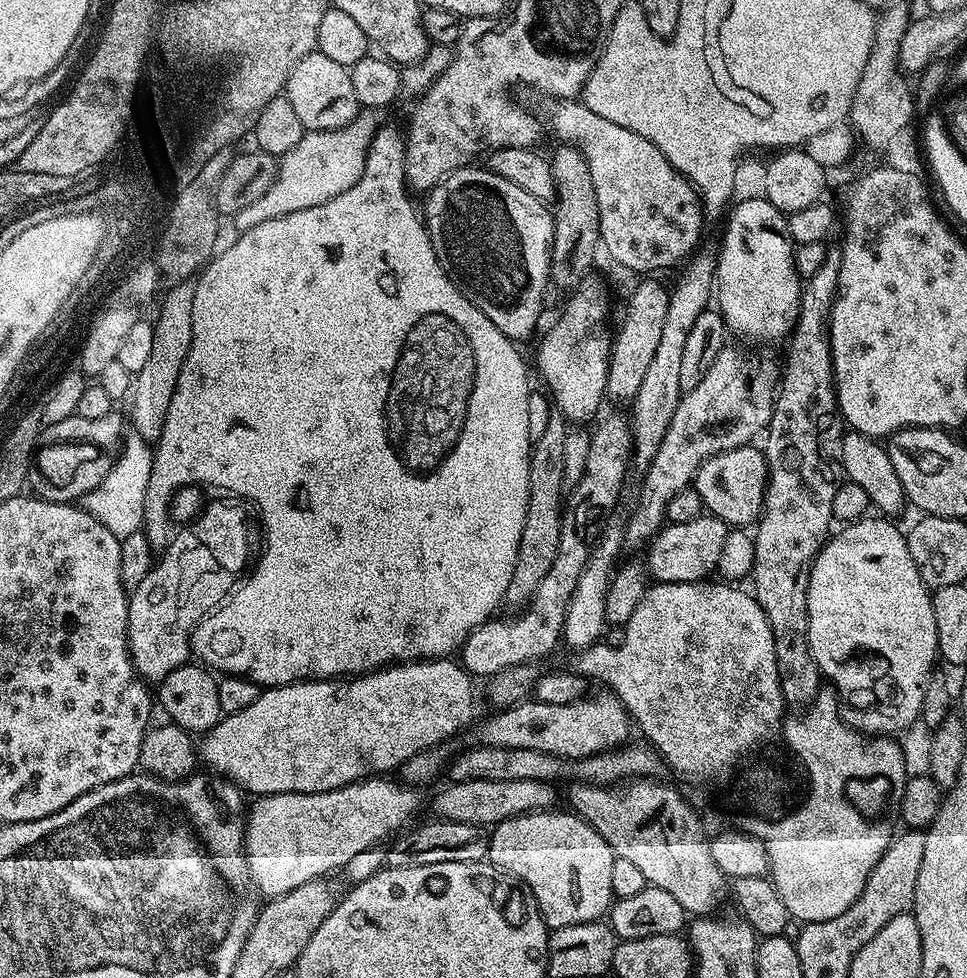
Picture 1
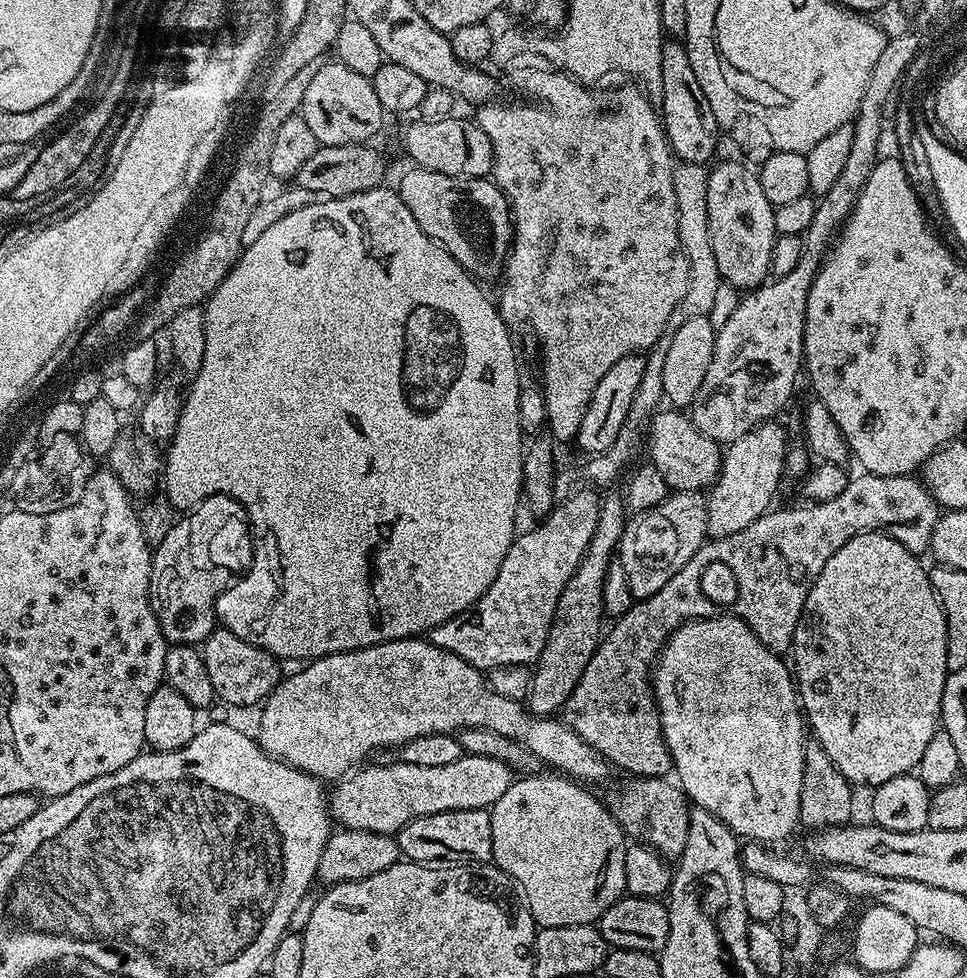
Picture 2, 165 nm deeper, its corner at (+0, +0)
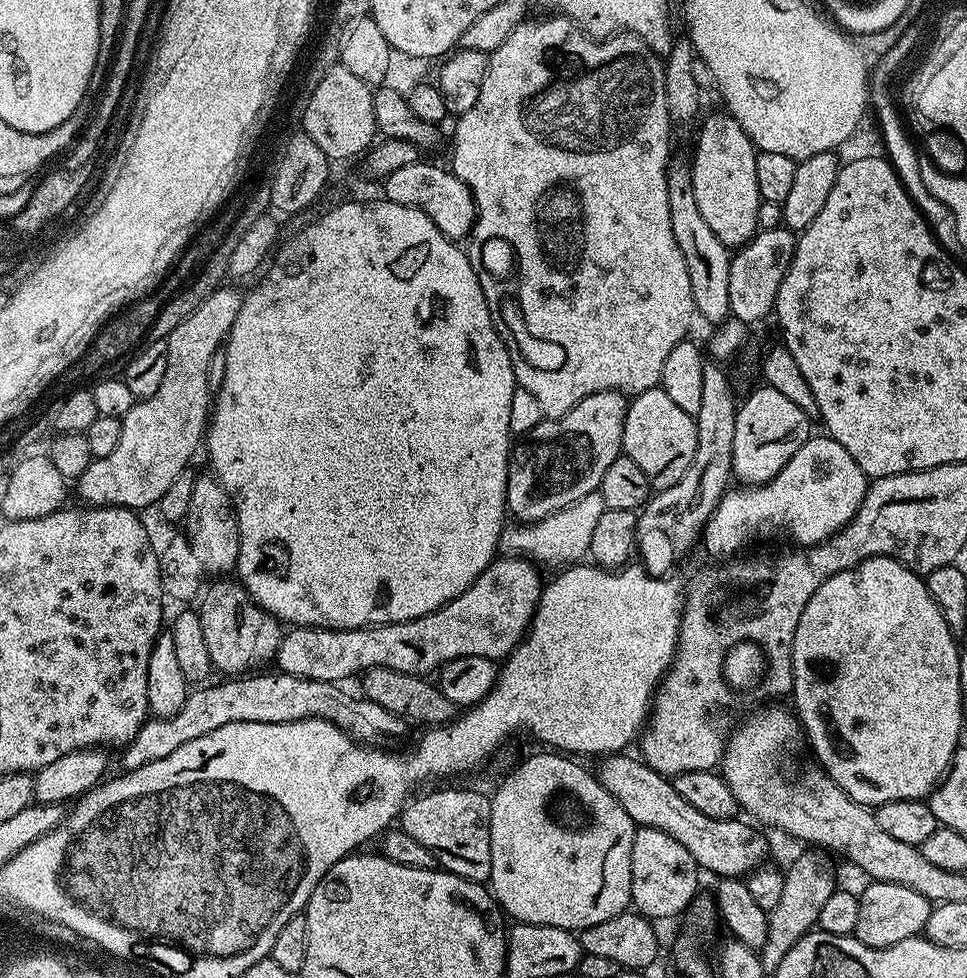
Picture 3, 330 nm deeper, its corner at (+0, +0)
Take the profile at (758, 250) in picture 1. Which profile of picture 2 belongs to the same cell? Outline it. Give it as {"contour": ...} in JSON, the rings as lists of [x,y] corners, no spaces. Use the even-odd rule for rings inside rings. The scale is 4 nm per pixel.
{"contour":[[[724,160],[708,173],[706,201],[710,242],[713,243],[721,281],[732,284],[737,290],[751,290],[769,279],[778,233],[774,226],[774,206],[766,194],[762,194],[759,175],[747,163],[736,160]]]}

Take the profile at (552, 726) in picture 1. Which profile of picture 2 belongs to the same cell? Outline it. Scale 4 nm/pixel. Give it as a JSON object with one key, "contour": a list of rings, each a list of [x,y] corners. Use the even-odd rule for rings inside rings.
{"contour":[[[871,474],[853,475],[842,490],[842,494],[834,494],[834,498],[819,502],[805,503],[805,508],[780,508],[769,510],[759,516],[746,530],[738,530],[738,534],[730,534],[721,540],[709,539],[658,590],[658,594],[650,594],[650,598],[636,600],[626,610],[626,614],[615,617],[612,629],[603,633],[596,653],[590,658],[586,670],[582,670],[582,678],[578,678],[578,686],[570,694],[562,709],[563,719],[569,728],[577,732],[583,740],[598,754],[602,754],[609,765],[625,768],[629,777],[659,776],[667,777],[673,771],[670,750],[664,741],[660,725],[660,711],[656,705],[656,694],[652,691],[652,674],[654,665],[664,643],[672,637],[673,632],[686,620],[703,618],[713,611],[708,596],[704,593],[704,572],[712,572],[716,567],[725,568],[736,583],[736,601],[731,611],[751,626],[754,634],[771,652],[784,654],[792,647],[792,639],[800,621],[802,610],[806,606],[806,598],[818,582],[818,574],[822,574],[822,566],[850,542],[863,532],[884,532],[890,538],[902,542],[906,550],[917,554],[927,553],[932,543],[934,526],[941,518],[942,509],[936,499],[928,493],[928,489],[915,475],[906,476],[873,476]]]}

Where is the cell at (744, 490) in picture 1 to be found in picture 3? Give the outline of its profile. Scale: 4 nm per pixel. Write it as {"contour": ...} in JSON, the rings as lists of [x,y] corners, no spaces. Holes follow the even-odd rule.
{"contour":[[[659,386],[635,393],[628,406],[622,442],[623,455],[629,456],[641,468],[653,489],[669,488],[678,482],[678,478],[682,478],[686,466],[694,462],[698,446],[696,417],[674,406],[670,394],[666,394]]]}

